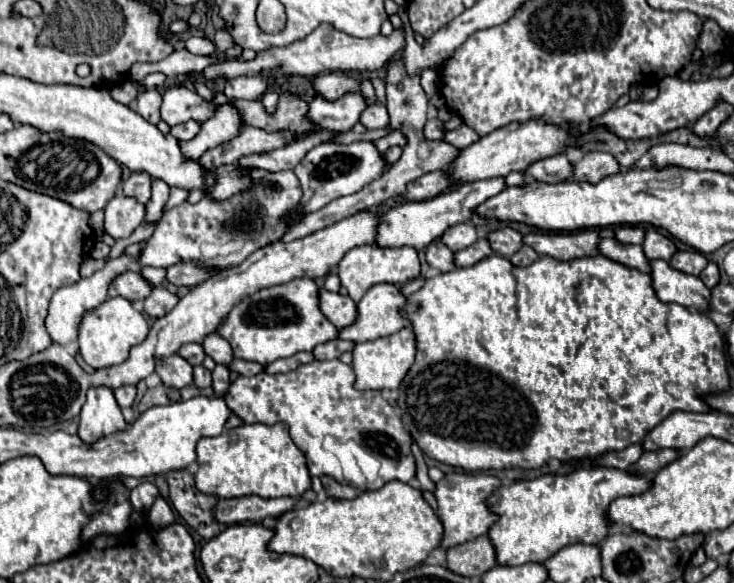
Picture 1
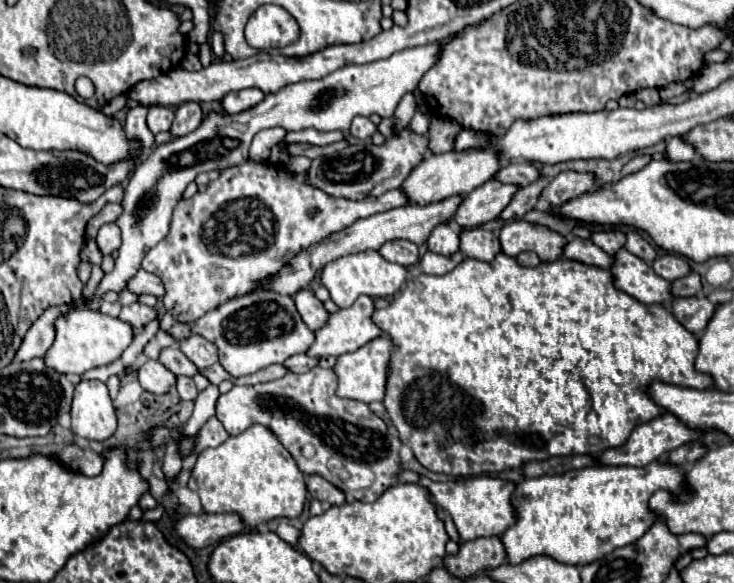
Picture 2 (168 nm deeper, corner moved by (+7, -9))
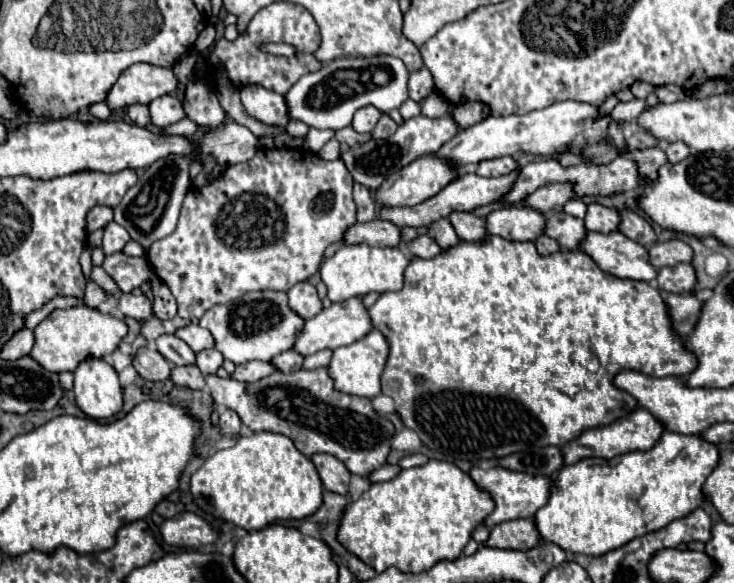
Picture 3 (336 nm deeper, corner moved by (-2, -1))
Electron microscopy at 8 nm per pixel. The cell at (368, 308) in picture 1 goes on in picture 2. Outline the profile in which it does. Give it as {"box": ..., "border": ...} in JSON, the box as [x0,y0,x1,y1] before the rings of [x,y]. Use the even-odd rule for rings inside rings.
{"box":[310,296,382,356],"border":[[[360,296],[350,308],[338,310],[330,316],[328,324],[316,332],[316,340],[310,346],[310,356],[342,356],[356,352],[370,340],[382,336],[380,328],[372,324],[374,300]]]}

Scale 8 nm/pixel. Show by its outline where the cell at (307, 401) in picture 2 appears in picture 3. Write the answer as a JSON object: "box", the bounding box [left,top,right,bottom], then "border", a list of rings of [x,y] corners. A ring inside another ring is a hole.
{"box":[205,368,395,476],"border":[[[327,368],[297,370],[291,374],[273,372],[251,384],[209,374],[205,376],[205,384],[215,404],[235,410],[241,422],[251,430],[283,434],[291,438],[295,448],[305,456],[315,452],[333,454],[357,476],[367,476],[381,468],[391,450],[391,438],[395,434],[393,424],[373,410],[369,398],[337,392]]]}

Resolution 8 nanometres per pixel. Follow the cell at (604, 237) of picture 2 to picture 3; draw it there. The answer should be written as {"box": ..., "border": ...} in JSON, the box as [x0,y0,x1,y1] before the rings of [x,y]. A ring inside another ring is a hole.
{"box":[583,202,619,234],"border":[[[593,202],[587,206],[587,214],[585,214],[583,222],[585,222],[587,230],[609,234],[609,232],[617,230],[617,226],[619,226],[619,212]]]}

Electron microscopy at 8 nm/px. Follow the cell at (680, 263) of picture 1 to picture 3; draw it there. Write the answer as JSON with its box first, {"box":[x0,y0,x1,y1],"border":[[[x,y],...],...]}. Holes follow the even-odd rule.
{"box":[649,238,693,268],"border":[[[671,238],[665,242],[655,242],[649,248],[649,262],[653,264],[653,268],[663,268],[663,266],[673,266],[679,262],[691,262],[693,258],[693,250],[689,248],[689,244],[685,244],[679,238]]]}

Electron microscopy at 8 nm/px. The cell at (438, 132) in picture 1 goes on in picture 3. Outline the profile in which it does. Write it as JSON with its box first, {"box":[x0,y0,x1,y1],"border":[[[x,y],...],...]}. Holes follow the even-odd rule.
{"box":[453,102,489,128],"border":[[[465,102],[455,108],[453,118],[461,128],[467,128],[467,126],[481,122],[487,114],[489,114],[489,106],[485,106],[481,102]]]}

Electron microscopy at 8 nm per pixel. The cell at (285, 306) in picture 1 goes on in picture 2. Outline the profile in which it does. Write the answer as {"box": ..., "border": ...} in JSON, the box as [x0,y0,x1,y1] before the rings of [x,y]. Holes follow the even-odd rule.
{"box":[194,290,316,378],"border":[[[256,290],[248,296],[224,302],[220,308],[214,308],[196,320],[194,332],[218,346],[220,364],[234,378],[258,372],[270,364],[282,364],[290,356],[306,352],[312,346],[312,340],[316,340],[316,334],[296,312],[292,296],[282,296],[268,290]]]}

